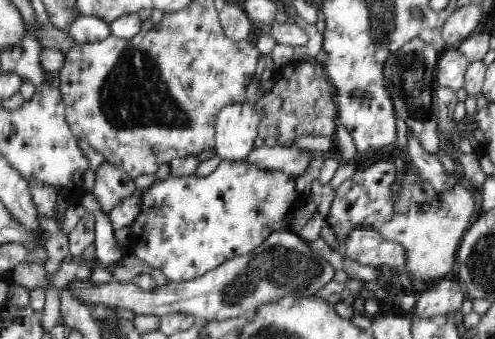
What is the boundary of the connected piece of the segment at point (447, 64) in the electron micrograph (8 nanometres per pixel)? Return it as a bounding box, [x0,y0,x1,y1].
[435,49,469,94]

